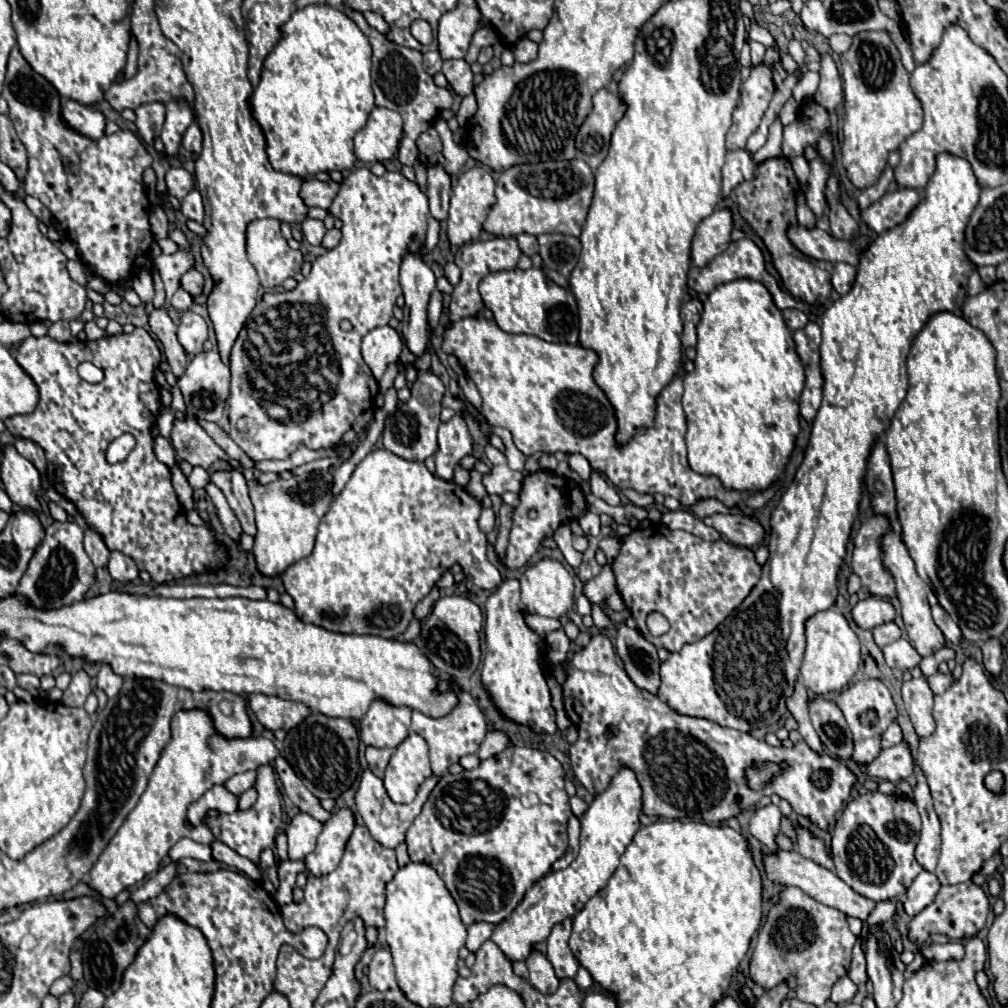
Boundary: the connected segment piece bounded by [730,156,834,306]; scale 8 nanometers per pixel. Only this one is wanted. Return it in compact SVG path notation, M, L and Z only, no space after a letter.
M784 156L768 158L756 168L754 176L756 176L754 180L738 184L734 192L730 194L732 200L738 204L738 212L750 222L756 234L764 240L766 248L770 250L774 258L774 266L780 272L782 282L788 288L788 292L794 298L800 298L810 306L824 305L833 290L831 285L833 265L828 261L818 260L816 260L816 265L813 264L798 248L794 250L794 244L790 244L790 238L786 236L788 228L796 224L796 194L800 190L794 170L790 168L790 160L786 160Z

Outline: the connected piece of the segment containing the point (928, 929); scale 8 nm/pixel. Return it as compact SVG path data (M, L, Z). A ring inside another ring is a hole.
M972 880L956 884L956 886L942 886L930 906L926 906L920 914L916 914L908 924L908 940L914 944L924 944L932 934L946 934L948 938L972 938L976 936L988 918L990 902L986 892L976 886Z

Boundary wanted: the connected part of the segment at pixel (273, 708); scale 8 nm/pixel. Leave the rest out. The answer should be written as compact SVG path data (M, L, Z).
M250 694L248 706L256 714L258 722L268 730L276 730L276 728L290 730L310 714L310 708L300 702L284 700L278 696L266 696L266 694Z

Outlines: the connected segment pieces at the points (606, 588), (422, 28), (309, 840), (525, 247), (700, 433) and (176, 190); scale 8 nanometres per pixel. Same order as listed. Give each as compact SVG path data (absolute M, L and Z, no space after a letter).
M604 564L602 570L600 570L600 574L594 576L588 584L584 584L584 594L594 604L606 600L614 592L616 592L616 580L614 580L614 574L612 574L610 564Z
M416 20L412 23L410 32L422 45L429 45L433 41L431 26L424 20Z
M296 814L288 828L288 856L290 860L302 860L316 848L316 838L322 832L322 824L314 820L310 814Z
M518 234L516 240L518 240L520 250L524 254L528 254L528 256L538 254L538 240L536 240L536 236L532 236L532 234Z
M732 280L728 284L720 284L714 292L710 292L708 302L704 302L704 312L702 318L698 322L698 346L696 346L696 360L694 360L694 372L690 372L684 378L684 396L682 396L682 406L686 412L686 420L688 420L688 432L686 432L686 446L688 446L688 462L690 468L698 474L704 476L716 476L720 480L720 484L724 488L730 490L748 490L748 492L758 492L758 490L766 490L770 488L774 482L778 482L778 478L784 472L786 462L792 456L794 450L794 442L796 436L800 432L800 412L798 412L798 398L800 392L804 388L804 368L802 362L796 354L796 346L792 340L792 332L788 330L788 326L784 324L782 312L774 306L770 292L766 290L764 284L756 282L756 280Z
M182 166L170 168L166 174L166 186L172 196L182 200L194 188L194 176L188 170L184 170Z

